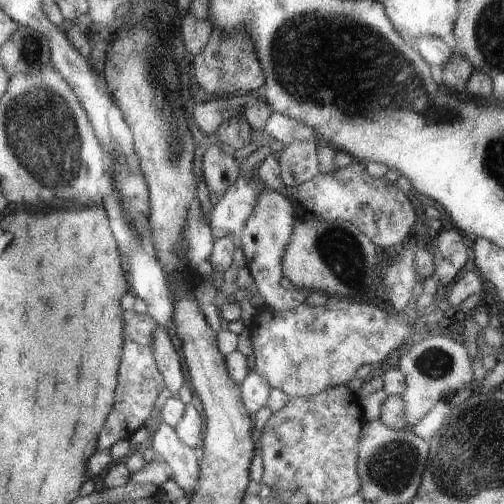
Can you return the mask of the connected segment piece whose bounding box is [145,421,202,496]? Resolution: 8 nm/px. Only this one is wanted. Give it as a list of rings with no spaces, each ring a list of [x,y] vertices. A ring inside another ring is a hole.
[[[161,421],[154,423],[145,443],[169,468],[171,480],[182,488],[185,495],[191,495],[198,485],[198,461],[202,450],[200,445],[185,446],[173,427]]]

